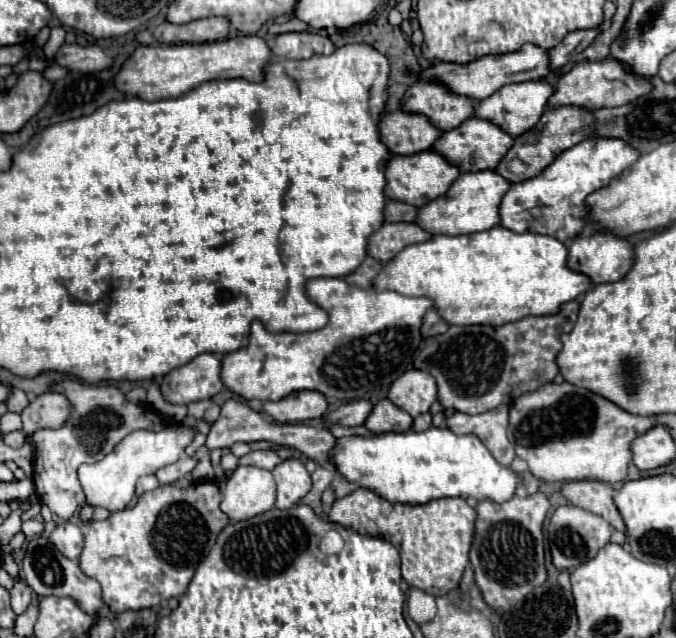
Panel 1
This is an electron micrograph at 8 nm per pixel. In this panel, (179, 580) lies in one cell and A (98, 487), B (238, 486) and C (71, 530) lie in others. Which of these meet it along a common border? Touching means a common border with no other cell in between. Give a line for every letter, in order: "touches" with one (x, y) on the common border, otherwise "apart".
A: touches (119, 510)
B: touches (220, 505)
C: touches (82, 543)

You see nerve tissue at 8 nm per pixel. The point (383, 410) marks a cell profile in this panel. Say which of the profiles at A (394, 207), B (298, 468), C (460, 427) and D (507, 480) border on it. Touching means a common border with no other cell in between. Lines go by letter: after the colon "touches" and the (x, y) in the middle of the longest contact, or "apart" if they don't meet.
A: apart
B: apart
C: apart
D: touches (391, 431)

